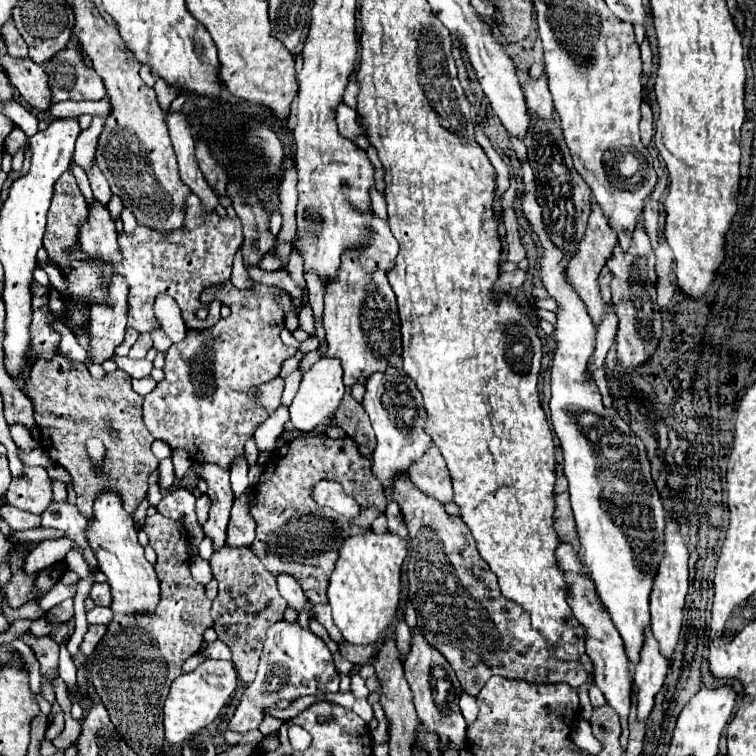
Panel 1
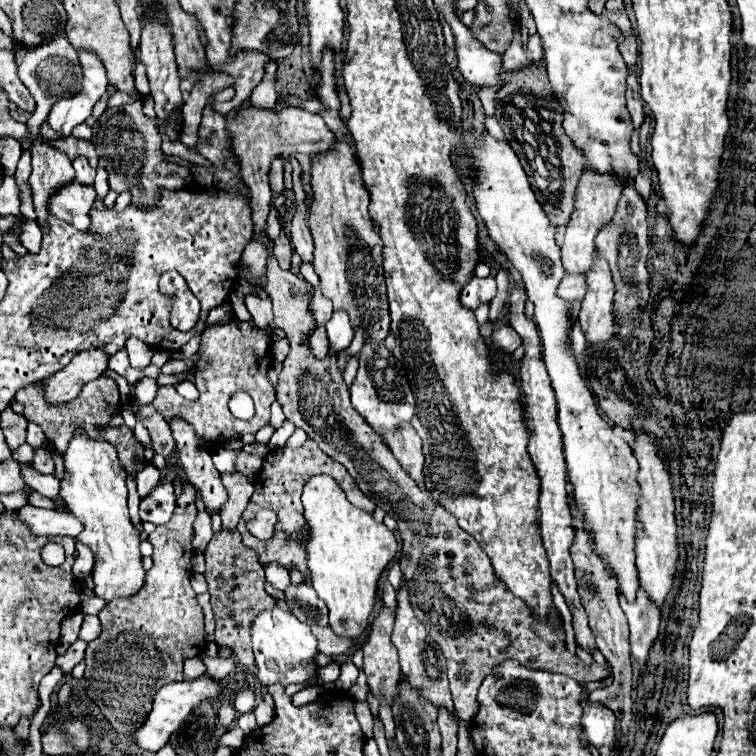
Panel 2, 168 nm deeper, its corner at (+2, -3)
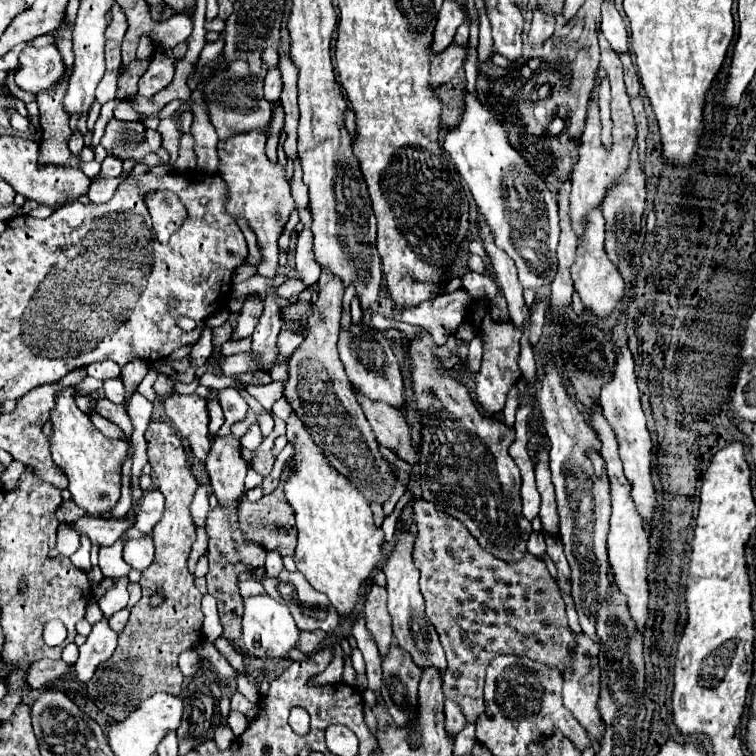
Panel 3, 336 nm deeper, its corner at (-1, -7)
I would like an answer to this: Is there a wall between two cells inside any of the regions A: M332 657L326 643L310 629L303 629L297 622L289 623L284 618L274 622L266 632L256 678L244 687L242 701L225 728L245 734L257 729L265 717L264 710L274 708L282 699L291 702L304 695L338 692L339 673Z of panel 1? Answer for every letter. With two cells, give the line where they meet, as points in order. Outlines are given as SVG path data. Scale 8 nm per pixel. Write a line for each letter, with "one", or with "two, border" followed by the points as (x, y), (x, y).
A: one

